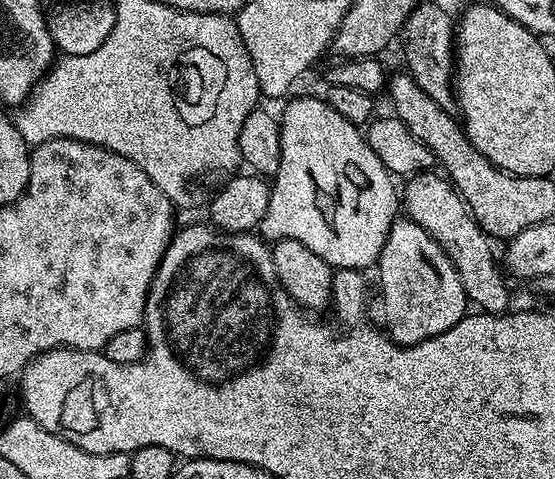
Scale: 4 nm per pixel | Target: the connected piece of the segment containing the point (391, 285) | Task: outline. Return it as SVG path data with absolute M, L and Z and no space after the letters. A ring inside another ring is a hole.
M401 217L393 222L383 245L380 267L384 326L389 338L399 346L413 347L439 333L447 333L447 329L465 318L467 292L461 274L454 269L449 254L414 219Z

